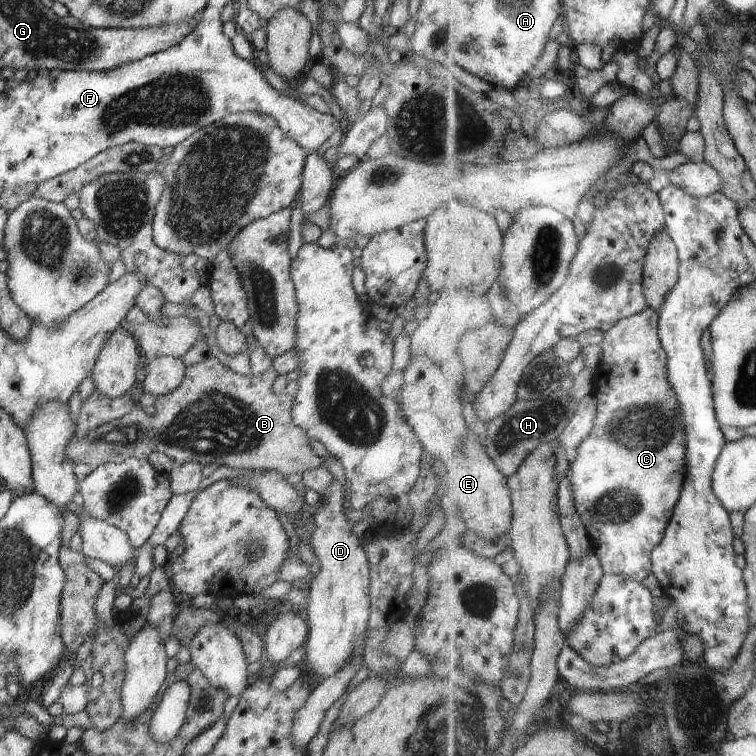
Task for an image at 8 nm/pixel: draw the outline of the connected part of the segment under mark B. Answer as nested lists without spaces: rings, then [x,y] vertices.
[[[208,356],[206,360],[202,360],[202,362],[198,364],[187,366],[185,374],[186,376],[184,376],[182,384],[180,384],[176,390],[165,394],[163,397],[156,397],[156,412],[153,415],[148,415],[143,408],[138,405],[130,414],[123,416],[121,419],[113,420],[112,422],[99,426],[96,430],[92,430],[92,432],[88,432],[82,440],[76,435],[72,436],[70,442],[68,442],[68,448],[66,448],[66,458],[68,458],[68,461],[73,463],[74,466],[77,463],[83,462],[84,464],[90,464],[90,466],[96,468],[96,466],[99,467],[108,463],[121,463],[124,462],[124,460],[128,460],[128,458],[148,459],[151,452],[162,452],[166,457],[168,456],[169,459],[171,458],[171,460],[174,460],[176,465],[182,465],[186,462],[198,462],[202,466],[206,464],[218,464],[218,466],[227,466],[234,470],[251,469],[255,472],[274,470],[281,475],[290,475],[292,473],[304,474],[304,472],[308,472],[308,470],[322,467],[323,458],[316,455],[315,451],[312,450],[312,447],[308,444],[309,436],[302,428],[298,428],[298,426],[292,422],[290,410],[292,410],[293,397],[286,392],[280,394],[272,392],[272,384],[274,384],[276,376],[279,375],[275,369],[272,368],[268,370],[268,372],[264,372],[264,374],[256,375],[251,373],[250,375],[240,375],[222,365],[216,358]]]

